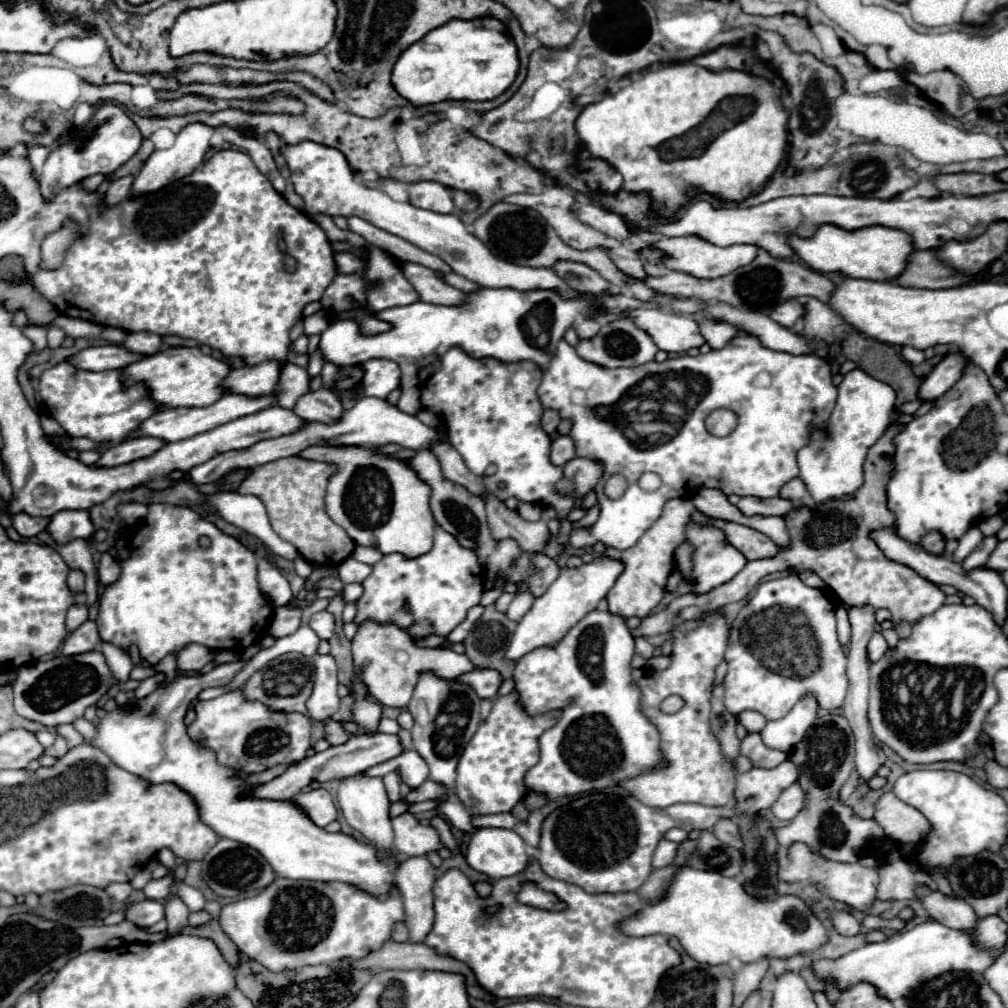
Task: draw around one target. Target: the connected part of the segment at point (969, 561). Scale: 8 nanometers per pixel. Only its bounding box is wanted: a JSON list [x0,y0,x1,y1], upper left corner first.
[962,535,998,569]

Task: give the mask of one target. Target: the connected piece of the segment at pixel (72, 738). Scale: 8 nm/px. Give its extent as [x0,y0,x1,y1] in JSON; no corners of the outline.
[56,725,84,747]

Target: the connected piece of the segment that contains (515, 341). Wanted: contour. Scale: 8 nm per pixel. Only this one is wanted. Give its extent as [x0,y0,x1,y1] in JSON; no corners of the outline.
[320,287,600,415]

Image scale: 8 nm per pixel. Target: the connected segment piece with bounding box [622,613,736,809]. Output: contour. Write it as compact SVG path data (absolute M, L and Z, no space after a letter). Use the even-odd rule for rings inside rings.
M710 613L704 619L688 619L672 627L672 655L664 671L632 671L632 679L640 689L640 711L660 731L660 751L666 765L654 771L656 779L646 781L646 771L622 781L622 787L648 807L664 809L674 803L700 803L706 807L724 807L736 789L734 769L722 757L718 739L710 733L710 695L714 669L724 659L728 645L728 623L722 613ZM668 695L680 695L686 705L676 715L660 711L660 703Z

